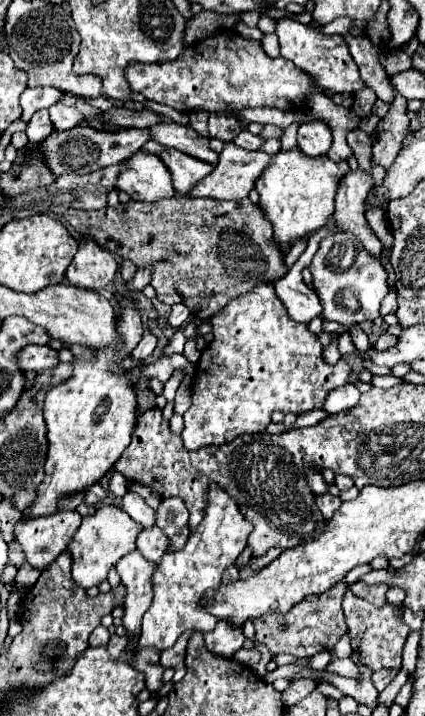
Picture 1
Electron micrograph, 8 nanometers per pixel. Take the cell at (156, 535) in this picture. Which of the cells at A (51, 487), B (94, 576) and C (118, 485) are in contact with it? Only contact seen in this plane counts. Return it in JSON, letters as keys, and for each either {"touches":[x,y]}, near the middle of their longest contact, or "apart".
{"A":"apart","B":{"touches":[136,536]},"C":"apart"}

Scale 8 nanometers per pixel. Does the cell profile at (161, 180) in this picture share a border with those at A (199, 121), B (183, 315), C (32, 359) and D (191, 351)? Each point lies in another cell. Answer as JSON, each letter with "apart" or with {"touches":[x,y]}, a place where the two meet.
{"A":"apart","B":"apart","C":"apart","D":"apart"}

